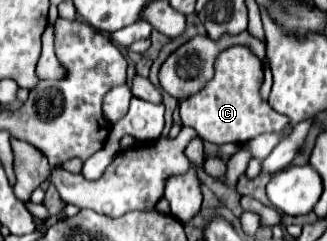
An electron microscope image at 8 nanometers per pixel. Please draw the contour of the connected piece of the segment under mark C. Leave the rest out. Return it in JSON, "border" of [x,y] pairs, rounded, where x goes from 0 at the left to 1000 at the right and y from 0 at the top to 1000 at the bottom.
{"border":[[[716,187],[679,212],[661,245],[661,303],[624,378],[587,394],[587,411],[550,419],[550,485],[569,527],[606,544],[606,560],[654,602],[716,593],[746,602],[801,552],[856,552],[881,527],[881,485],[844,469],[789,394],[795,336],[807,328],[801,253],[752,187]]]}

